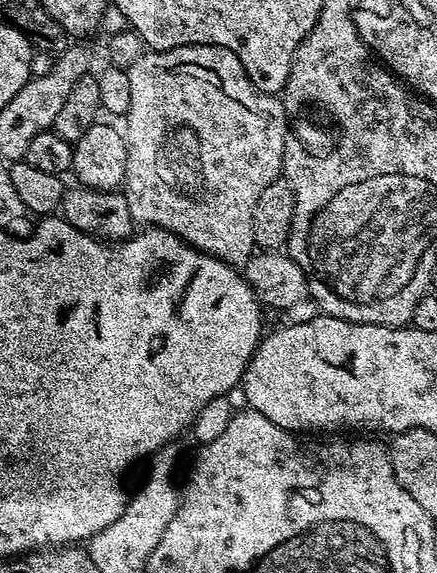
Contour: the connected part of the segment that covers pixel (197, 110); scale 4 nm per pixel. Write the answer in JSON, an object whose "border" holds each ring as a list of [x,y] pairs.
{"border":[[[181,46],[171,50],[150,50],[142,53],[139,59],[128,69],[132,84],[132,104],[124,112],[126,126],[126,180],[124,193],[128,200],[128,208],[135,223],[145,224],[147,227],[158,226],[182,239],[189,246],[201,250],[203,254],[210,254],[222,262],[229,262],[238,268],[253,258],[256,253],[254,244],[254,229],[252,228],[252,212],[256,208],[256,200],[260,200],[260,192],[272,184],[282,174],[284,148],[288,144],[286,138],[286,110],[282,107],[282,98],[272,94],[262,94],[252,80],[244,72],[244,64],[236,56],[236,52],[228,52],[228,48],[219,46]]]}

